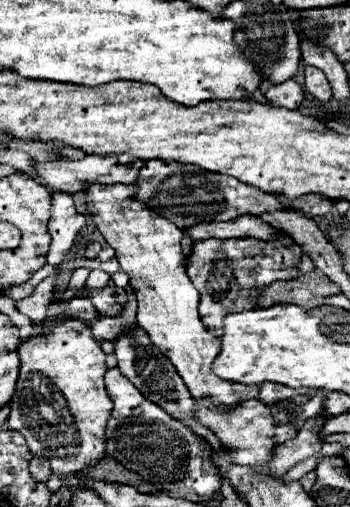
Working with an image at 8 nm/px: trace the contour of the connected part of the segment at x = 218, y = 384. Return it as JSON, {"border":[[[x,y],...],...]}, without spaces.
{"border":[[[88,185],[86,205],[98,231],[108,245],[116,251],[120,267],[130,277],[130,287],[138,299],[138,325],[150,335],[152,343],[172,361],[194,399],[204,395],[212,397],[220,409],[232,407],[248,397],[258,395],[258,387],[246,387],[242,383],[228,383],[210,373],[212,361],[220,351],[220,341],[212,331],[204,327],[198,315],[200,293],[186,275],[186,257],[180,249],[182,229],[154,211],[148,211],[144,203],[132,199],[134,185]]]}

